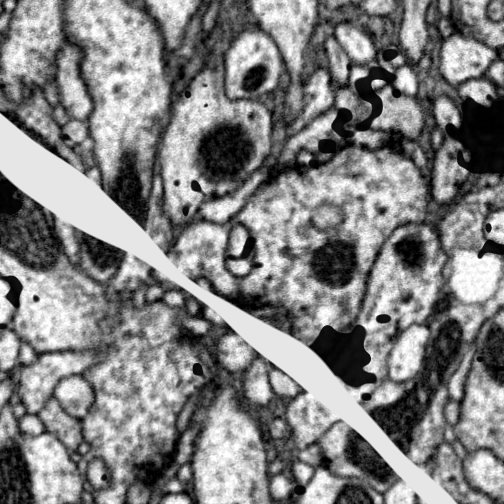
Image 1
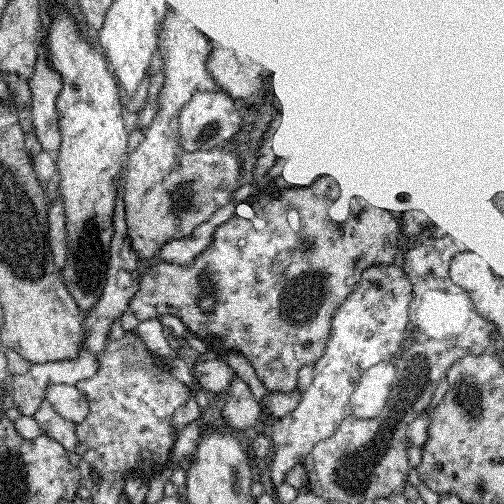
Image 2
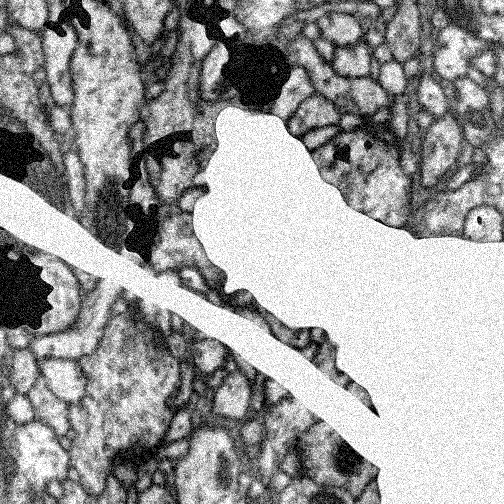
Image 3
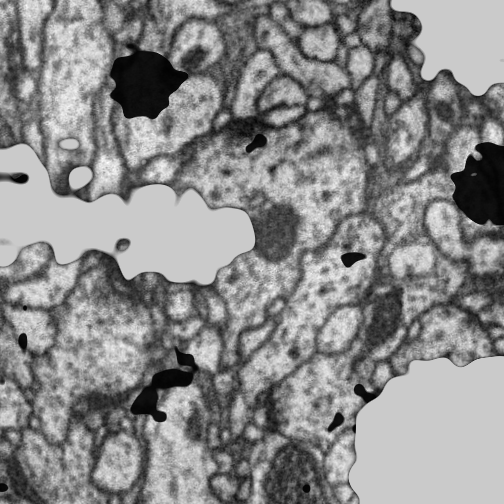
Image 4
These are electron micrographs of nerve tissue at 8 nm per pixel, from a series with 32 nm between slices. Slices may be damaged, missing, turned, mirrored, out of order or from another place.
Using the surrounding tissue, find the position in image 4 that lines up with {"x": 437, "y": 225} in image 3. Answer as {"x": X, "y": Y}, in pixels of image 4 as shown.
{"x": 397, "y": 213}

